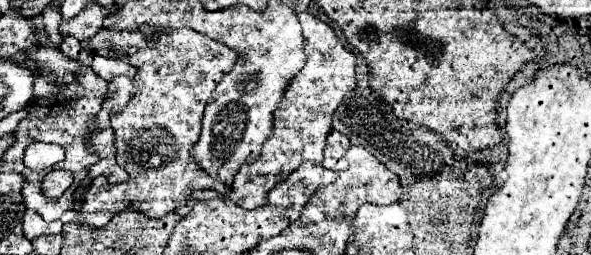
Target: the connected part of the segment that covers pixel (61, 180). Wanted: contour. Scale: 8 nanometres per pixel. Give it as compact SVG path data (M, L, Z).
M50 171L42 181L42 191L48 197L58 197L58 193L64 193L72 185L72 173L70 171Z

